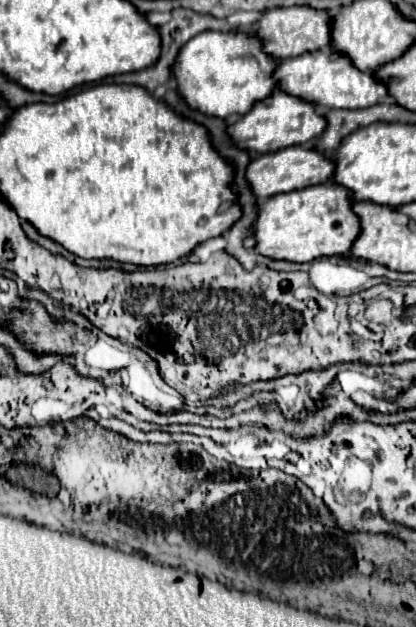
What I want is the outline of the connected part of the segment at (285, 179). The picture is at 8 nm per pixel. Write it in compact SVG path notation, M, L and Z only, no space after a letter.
M288 146L278 152L270 152L270 154L262 154L258 158L252 158L246 168L244 178L256 198L270 198L274 194L322 184L322 182L330 180L332 174L334 174L334 162L328 156L314 152L310 148L304 148L304 146Z

